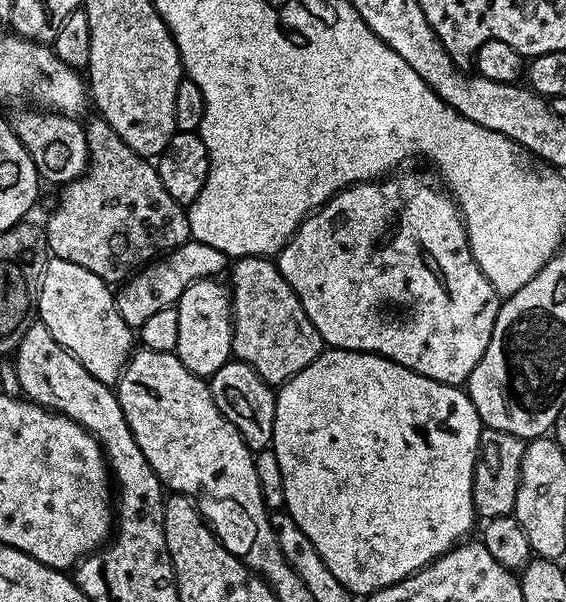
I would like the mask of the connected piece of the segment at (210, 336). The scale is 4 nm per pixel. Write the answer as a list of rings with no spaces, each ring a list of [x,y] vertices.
[[[208,279],[206,281],[198,281],[190,285],[181,295],[177,306],[177,347],[175,348],[175,356],[181,359],[181,363],[185,363],[185,367],[189,367],[189,371],[193,371],[193,375],[209,379],[225,364],[232,360],[231,352],[231,290],[226,284],[222,285],[222,280]]]

